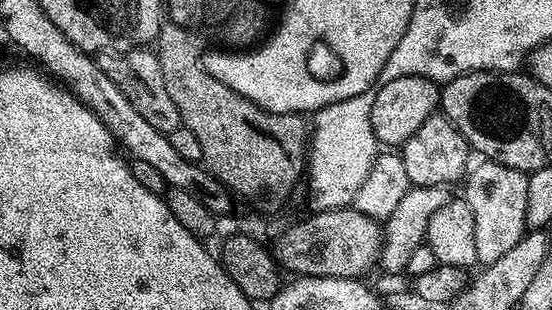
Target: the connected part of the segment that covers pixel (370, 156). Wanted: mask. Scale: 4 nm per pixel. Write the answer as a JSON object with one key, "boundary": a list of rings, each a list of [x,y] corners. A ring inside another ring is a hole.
{"boundary":[[[375,90],[358,93],[358,97],[331,103],[315,112],[316,127],[314,123],[308,158],[310,178],[307,180],[308,199],[312,202],[313,212],[347,207],[362,189],[362,183],[366,181],[366,175],[370,173],[378,154],[376,134],[372,128],[375,96]]]}

